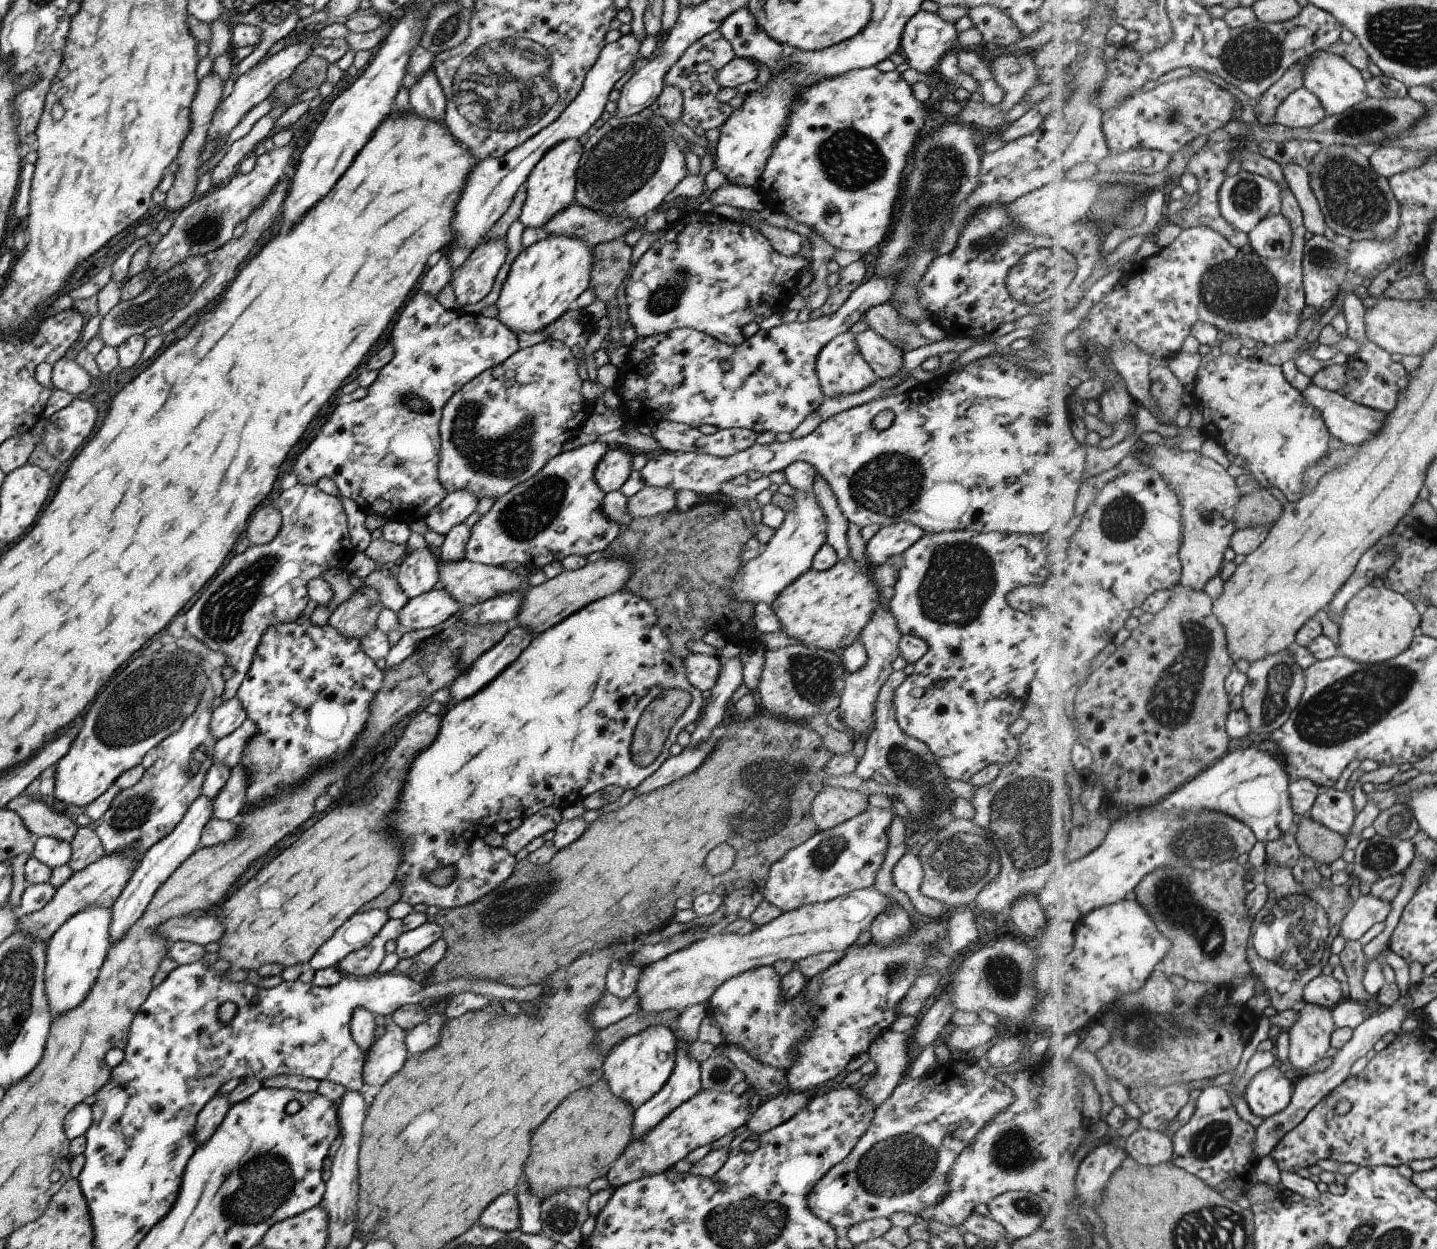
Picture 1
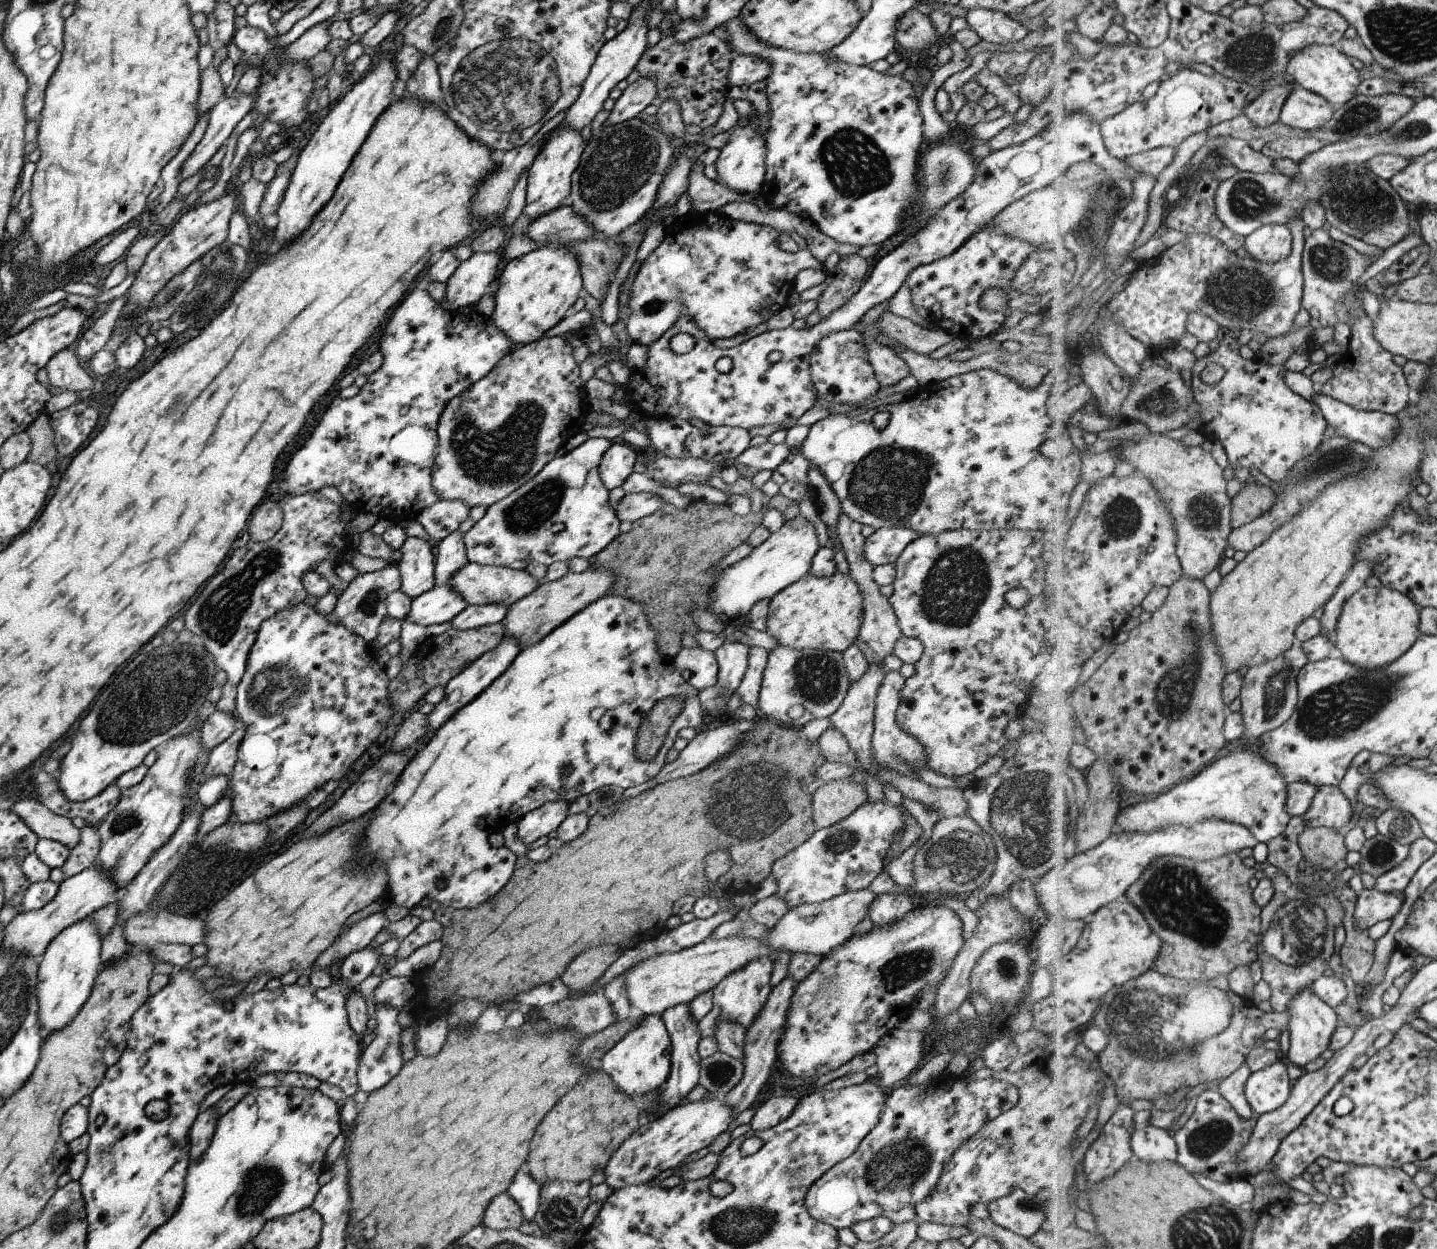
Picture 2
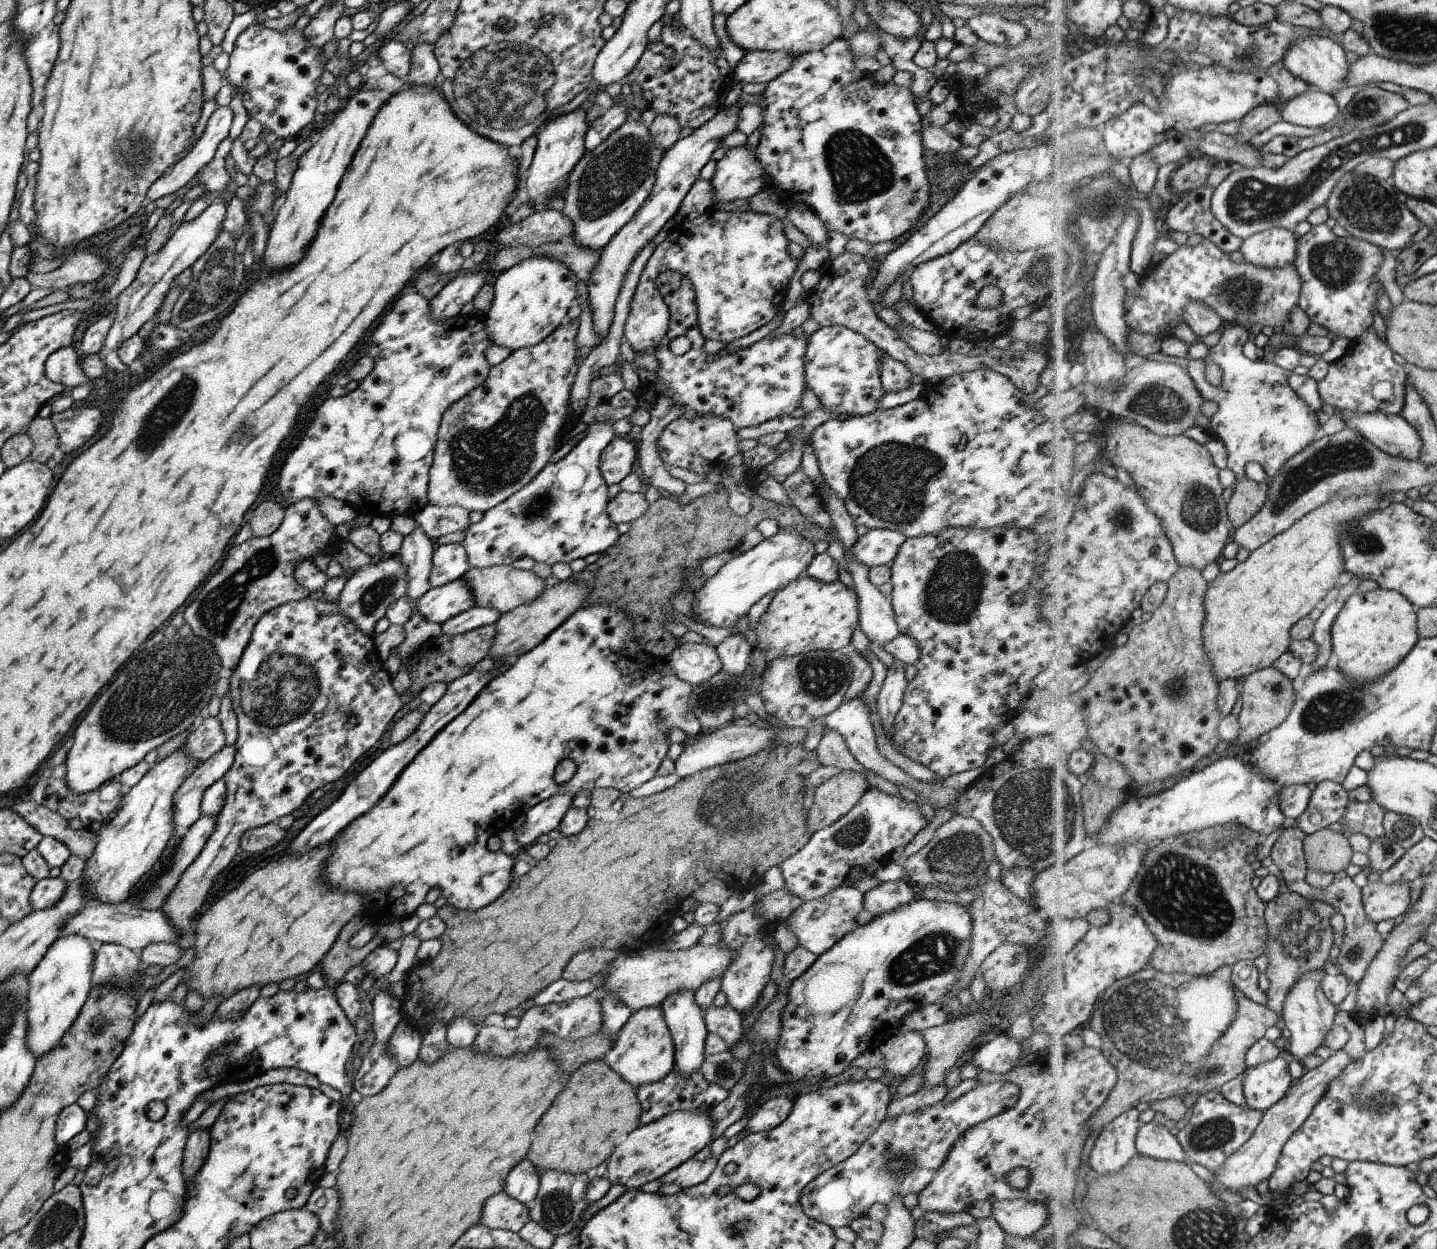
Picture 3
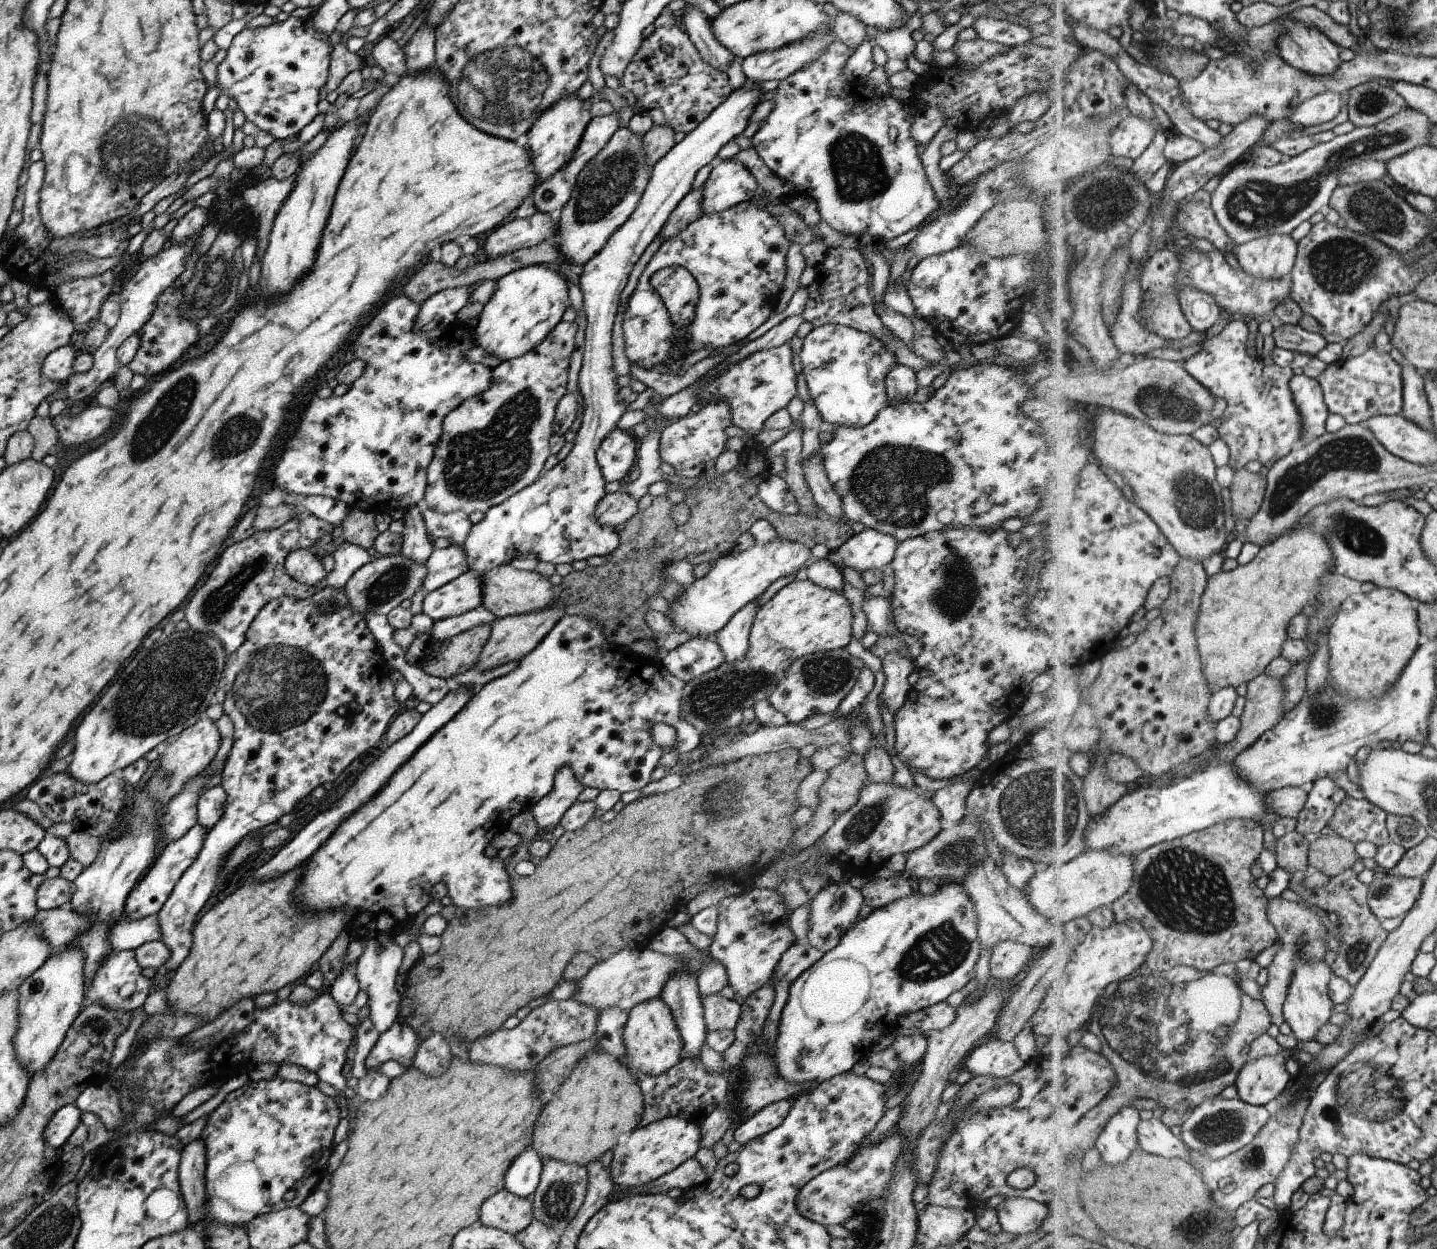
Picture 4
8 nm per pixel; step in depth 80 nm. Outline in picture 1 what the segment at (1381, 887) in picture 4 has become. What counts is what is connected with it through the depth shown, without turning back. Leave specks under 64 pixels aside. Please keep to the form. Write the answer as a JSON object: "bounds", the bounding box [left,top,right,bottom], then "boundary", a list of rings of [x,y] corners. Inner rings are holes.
{"bounds":[1341,893,1391,941],"boundary":[[[1371,893],[1360,895],[1341,922],[1341,936],[1345,940],[1360,941],[1375,924],[1387,920],[1391,910],[1391,902],[1375,898]]]}

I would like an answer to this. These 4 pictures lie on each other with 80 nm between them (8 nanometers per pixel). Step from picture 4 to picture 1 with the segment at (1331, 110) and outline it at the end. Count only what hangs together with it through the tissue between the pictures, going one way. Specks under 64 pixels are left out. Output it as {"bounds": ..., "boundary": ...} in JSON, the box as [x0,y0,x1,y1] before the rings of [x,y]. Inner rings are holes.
{"bounds":[1275,87,1328,128],"boundary":[[[1302,87],[1281,102],[1281,106],[1277,108],[1275,123],[1286,127],[1311,128],[1327,116],[1328,112],[1321,100],[1312,91]]]}

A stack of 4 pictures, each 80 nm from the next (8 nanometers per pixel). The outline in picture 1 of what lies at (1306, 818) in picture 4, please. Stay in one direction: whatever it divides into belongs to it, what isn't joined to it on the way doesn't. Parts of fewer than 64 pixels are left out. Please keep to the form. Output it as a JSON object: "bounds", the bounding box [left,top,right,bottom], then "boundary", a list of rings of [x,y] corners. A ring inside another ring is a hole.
{"bounds":[1308,788,1358,838],"boundary":[[[1328,788],[1327,792],[1323,790],[1308,816],[1331,831],[1349,838],[1358,818],[1351,795],[1346,791],[1339,792],[1335,788]]]}

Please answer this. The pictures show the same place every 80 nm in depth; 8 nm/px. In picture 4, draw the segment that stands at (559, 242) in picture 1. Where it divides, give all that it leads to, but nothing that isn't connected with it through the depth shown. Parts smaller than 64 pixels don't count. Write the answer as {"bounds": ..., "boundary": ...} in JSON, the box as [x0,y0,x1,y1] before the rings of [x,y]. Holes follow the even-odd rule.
{"bounds":[473,263,570,362],"boundary":[[[543,263],[525,266],[501,276],[473,329],[475,347],[485,350],[500,362],[532,350],[561,322],[565,309],[570,306],[567,281],[563,275],[557,274],[555,267]]]}

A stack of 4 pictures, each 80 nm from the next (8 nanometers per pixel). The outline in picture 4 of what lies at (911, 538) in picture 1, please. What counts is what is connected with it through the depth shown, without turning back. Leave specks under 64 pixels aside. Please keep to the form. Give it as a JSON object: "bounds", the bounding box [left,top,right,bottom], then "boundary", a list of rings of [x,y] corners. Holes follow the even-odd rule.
{"bounds":[826,528,896,574],"boundary":[[[865,528],[859,534],[851,535],[841,546],[834,546],[826,558],[839,570],[852,568],[859,574],[863,571],[883,570],[894,558],[896,541],[890,535]]]}

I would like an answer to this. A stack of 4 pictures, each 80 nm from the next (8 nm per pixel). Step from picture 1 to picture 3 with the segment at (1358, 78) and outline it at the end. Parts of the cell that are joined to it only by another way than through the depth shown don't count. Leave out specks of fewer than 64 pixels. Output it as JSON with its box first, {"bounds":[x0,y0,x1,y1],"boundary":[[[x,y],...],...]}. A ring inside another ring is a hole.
{"bounds":[1283,36,1351,94],"boundary":[[[1309,36],[1309,38],[1303,38],[1291,46],[1291,50],[1287,50],[1283,62],[1287,70],[1293,72],[1297,78],[1331,94],[1332,91],[1347,88],[1345,80],[1347,80],[1347,74],[1351,70],[1349,68],[1351,64],[1345,58],[1345,53],[1344,48],[1337,41],[1321,38],[1321,36]]]}

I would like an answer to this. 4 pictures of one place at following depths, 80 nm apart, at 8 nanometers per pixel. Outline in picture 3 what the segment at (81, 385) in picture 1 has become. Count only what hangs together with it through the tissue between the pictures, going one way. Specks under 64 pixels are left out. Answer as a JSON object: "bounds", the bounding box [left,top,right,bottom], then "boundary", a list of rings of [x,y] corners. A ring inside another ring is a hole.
{"bounds":[44,345,89,388],"boundary":[[[70,345],[58,348],[45,359],[44,375],[51,382],[75,388],[89,381],[80,369],[79,359],[79,353]]]}

